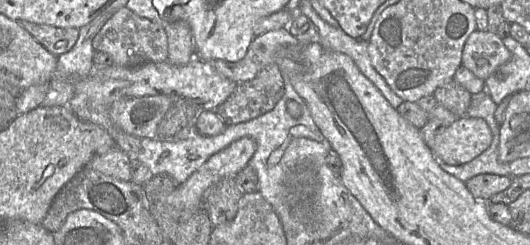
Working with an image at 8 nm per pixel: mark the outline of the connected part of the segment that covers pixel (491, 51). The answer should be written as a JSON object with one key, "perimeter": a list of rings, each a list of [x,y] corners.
{"perimeter":[[[473,31],[467,38],[462,65],[485,81],[511,58],[511,52],[495,32]]]}

